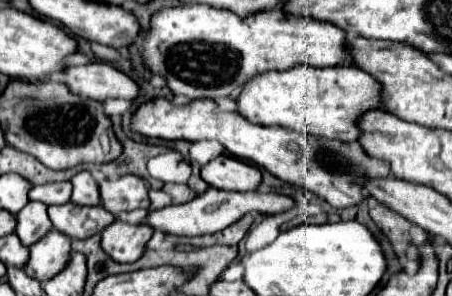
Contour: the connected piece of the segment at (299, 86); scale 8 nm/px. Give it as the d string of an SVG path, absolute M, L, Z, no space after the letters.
M298 65L288 71L268 71L242 87L236 109L248 121L258 125L282 125L312 135L332 137L338 141L360 139L360 117L368 111L382 109L382 85L360 67L314 69Z

